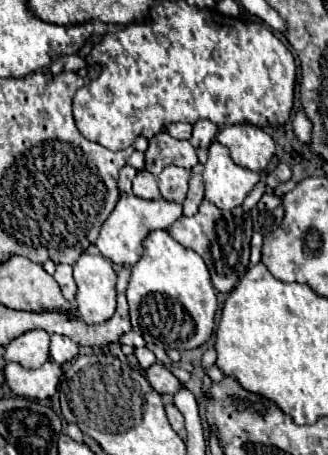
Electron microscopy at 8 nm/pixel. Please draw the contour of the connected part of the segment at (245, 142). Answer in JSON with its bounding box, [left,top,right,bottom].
[217,124,275,172]

